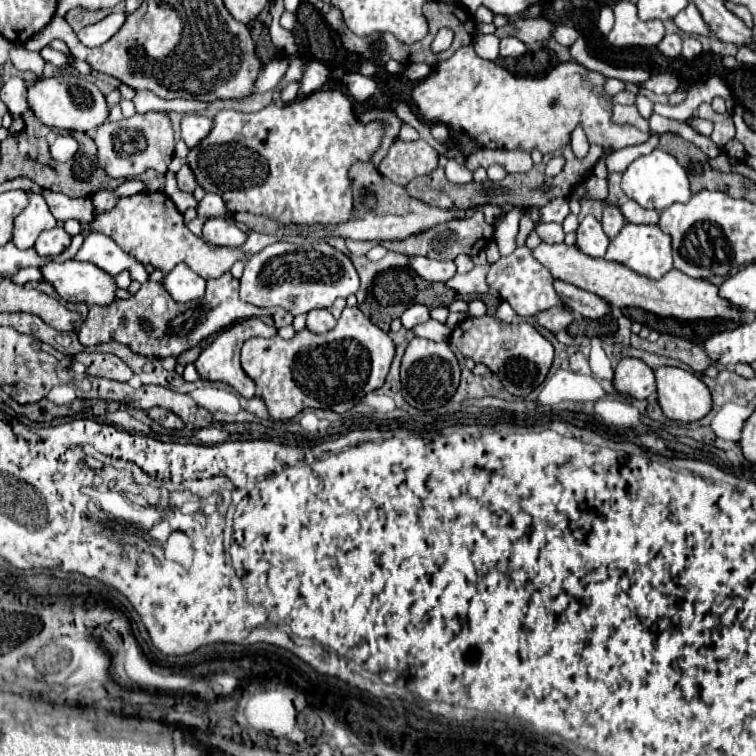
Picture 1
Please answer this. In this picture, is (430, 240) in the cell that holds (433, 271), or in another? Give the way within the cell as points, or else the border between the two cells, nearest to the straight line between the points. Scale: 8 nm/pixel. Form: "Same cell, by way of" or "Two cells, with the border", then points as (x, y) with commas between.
Two cells, with the border (407, 256), (425, 256), (428, 258), (433, 258), (434, 260), (454, 261)

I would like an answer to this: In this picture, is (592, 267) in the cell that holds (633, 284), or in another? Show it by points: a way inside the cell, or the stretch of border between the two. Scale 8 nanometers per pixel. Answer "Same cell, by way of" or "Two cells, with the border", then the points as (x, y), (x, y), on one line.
Same cell, by way of (627, 277)

